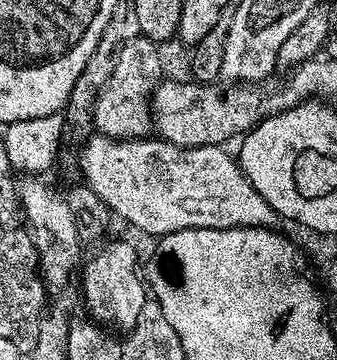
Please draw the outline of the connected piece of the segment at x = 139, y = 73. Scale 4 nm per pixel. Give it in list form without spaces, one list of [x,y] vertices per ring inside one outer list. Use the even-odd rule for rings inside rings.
[[[139,36],[125,43],[118,54],[113,74],[94,103],[94,130],[113,140],[146,138],[153,129],[150,97],[164,78],[160,46]]]

